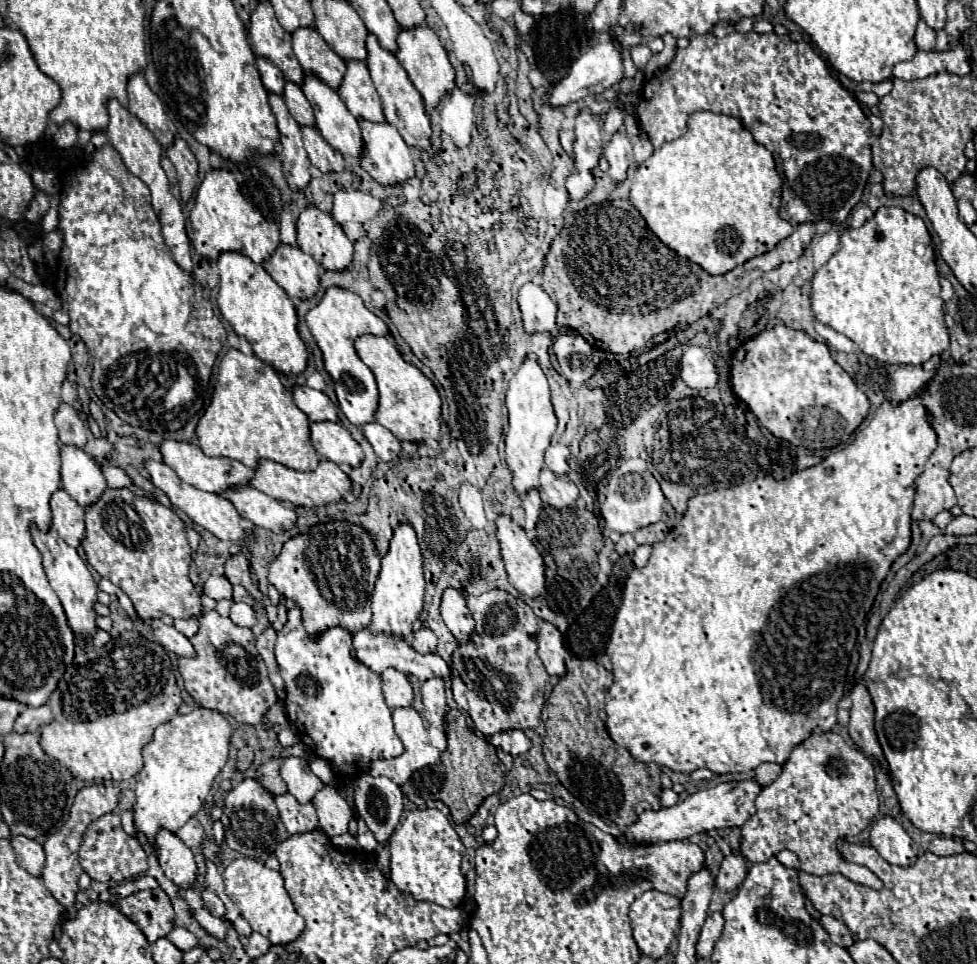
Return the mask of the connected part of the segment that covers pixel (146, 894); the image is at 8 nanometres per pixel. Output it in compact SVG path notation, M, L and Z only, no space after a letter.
M163 889L135 891L119 901L119 909L145 933L149 943L173 929L173 907Z

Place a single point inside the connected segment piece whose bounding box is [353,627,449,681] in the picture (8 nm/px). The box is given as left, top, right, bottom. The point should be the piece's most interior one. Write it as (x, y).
(378, 652)

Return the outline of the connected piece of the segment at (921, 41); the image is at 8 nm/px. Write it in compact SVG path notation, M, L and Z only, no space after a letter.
M919 19L915 43L917 43L919 49L935 49L935 31L923 19Z

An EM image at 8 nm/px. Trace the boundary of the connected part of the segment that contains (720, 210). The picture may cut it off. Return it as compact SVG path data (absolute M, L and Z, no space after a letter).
M693 113L687 133L661 149L639 165L633 185L631 203L645 219L647 227L677 255L697 263L709 275L723 275L737 265L771 251L779 241L791 235L791 223L779 217L781 177L775 171L773 157L767 149L753 141L751 133L735 117L717 113Z

